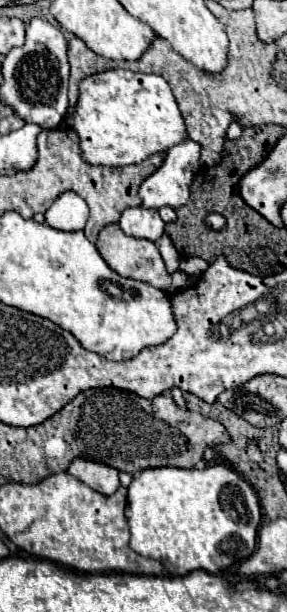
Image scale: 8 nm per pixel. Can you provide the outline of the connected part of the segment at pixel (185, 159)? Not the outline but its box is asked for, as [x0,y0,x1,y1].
[140,139,200,209]

